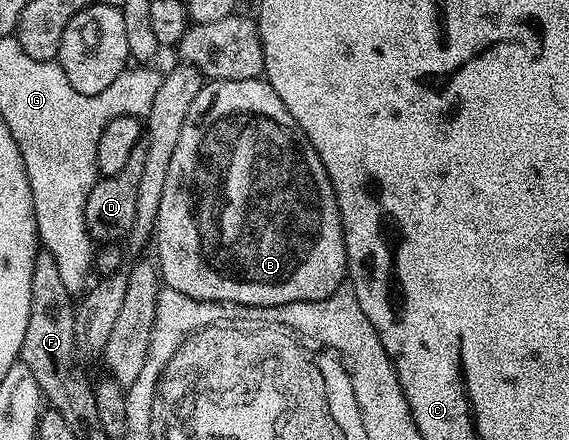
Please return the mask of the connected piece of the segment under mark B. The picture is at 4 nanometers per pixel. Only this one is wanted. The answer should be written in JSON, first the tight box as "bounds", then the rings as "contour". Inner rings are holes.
{"bounds":[155,78,347,308],"contour":[[[243,78],[242,80],[209,80],[202,83],[191,110],[187,110],[187,122],[175,145],[175,155],[171,166],[167,166],[167,183],[163,185],[163,199],[159,202],[159,218],[155,229],[157,256],[155,263],[160,271],[164,287],[179,290],[187,298],[214,300],[219,304],[242,304],[248,308],[283,306],[287,302],[311,302],[327,298],[336,288],[342,287],[347,280],[345,262],[345,231],[341,228],[341,215],[327,170],[303,130],[291,118],[283,98],[264,78]]]}

